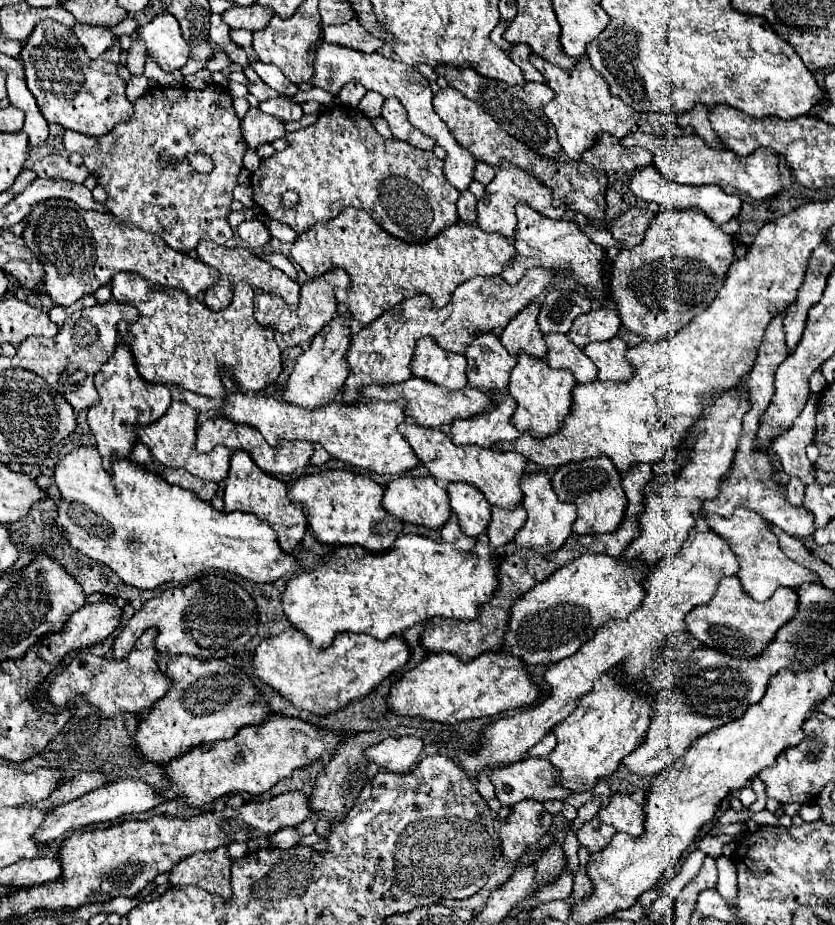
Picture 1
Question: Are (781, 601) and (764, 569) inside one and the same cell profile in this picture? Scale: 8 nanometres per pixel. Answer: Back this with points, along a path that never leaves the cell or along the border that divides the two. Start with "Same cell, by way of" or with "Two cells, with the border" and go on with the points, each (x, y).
Two cells, with the border (738, 576), (742, 590), (745, 590), (745, 593), (749, 594), (750, 598), (759, 603), (770, 599), (779, 587), (790, 587), (796, 590)

